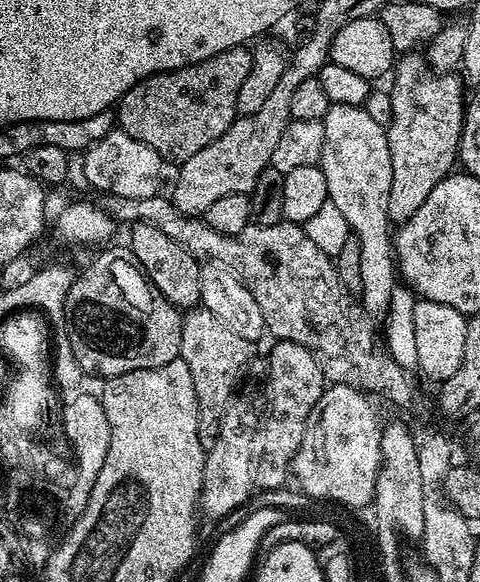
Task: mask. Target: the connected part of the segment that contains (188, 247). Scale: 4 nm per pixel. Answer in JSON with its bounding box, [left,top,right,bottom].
[102,194,416,402]

